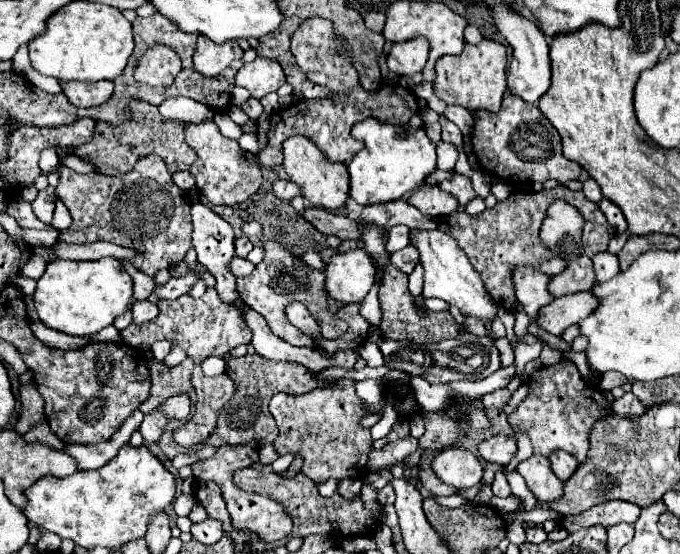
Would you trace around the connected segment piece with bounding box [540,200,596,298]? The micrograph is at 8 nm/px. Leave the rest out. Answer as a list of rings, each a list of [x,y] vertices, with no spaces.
[[[556,200],[548,208],[546,218],[542,222],[540,238],[542,238],[544,246],[548,246],[548,250],[552,250],[552,254],[556,254],[558,258],[564,258],[564,262],[566,262],[564,272],[554,276],[548,284],[548,290],[554,298],[574,294],[574,292],[582,292],[582,290],[590,290],[596,282],[596,276],[594,276],[594,270],[592,270],[592,260],[586,256],[584,246],[582,246],[582,228],[584,228],[584,216],[572,204],[566,204],[564,200]]]

